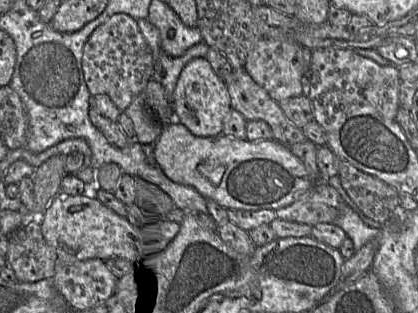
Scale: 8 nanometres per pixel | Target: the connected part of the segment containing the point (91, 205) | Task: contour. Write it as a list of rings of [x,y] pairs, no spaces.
[[[87,192],[78,196],[59,196],[52,199],[39,216],[42,235],[65,263],[85,261],[92,258],[107,260],[120,257],[131,264],[147,262],[172,244],[180,231],[181,223],[163,218],[154,228],[142,229],[130,223],[126,217],[117,215]]]

